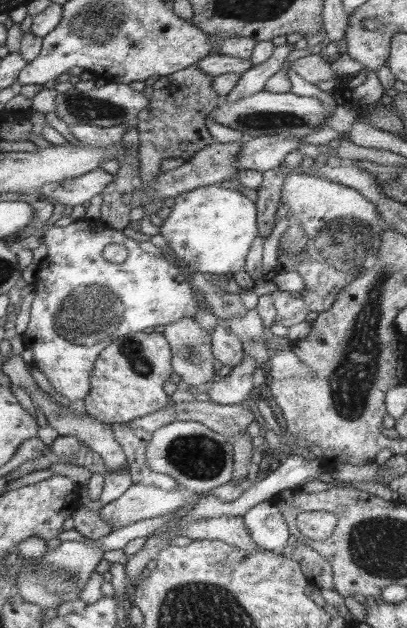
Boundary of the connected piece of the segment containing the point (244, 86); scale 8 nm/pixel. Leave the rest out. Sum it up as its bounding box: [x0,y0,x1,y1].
[226,44,292,100]

